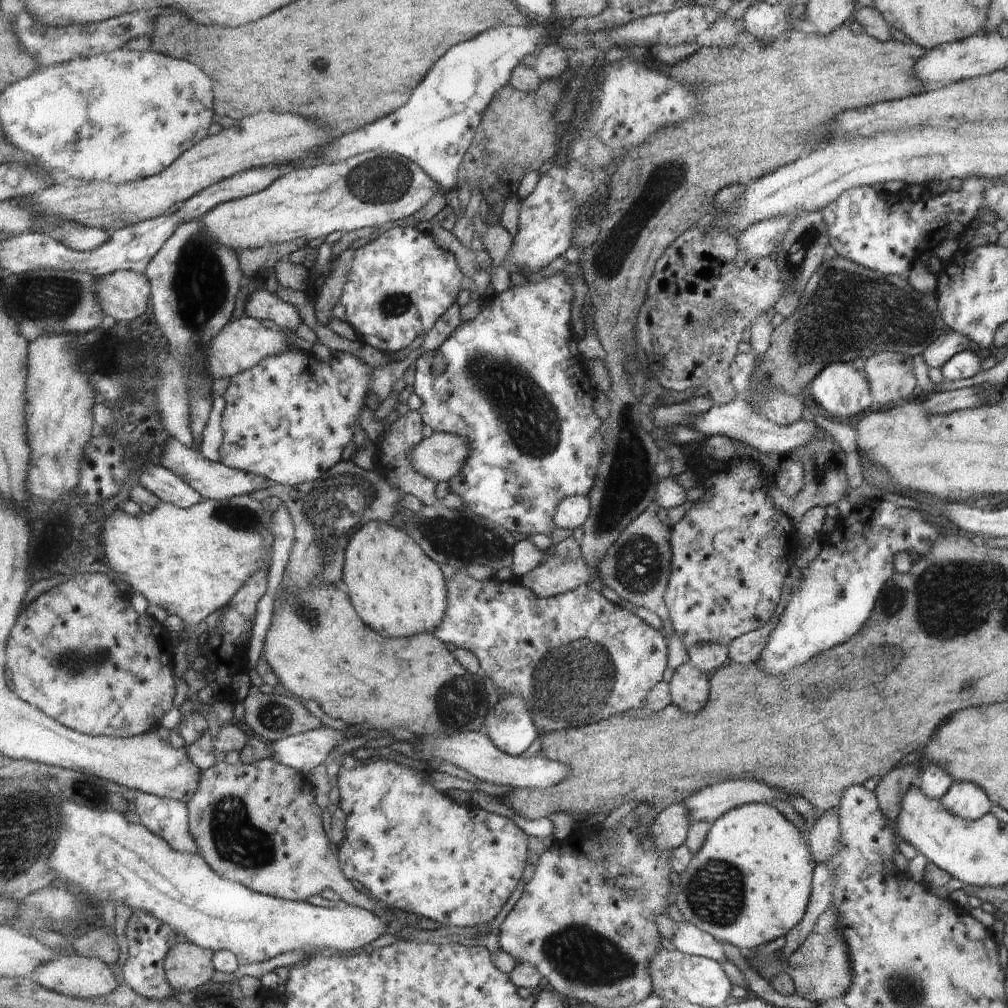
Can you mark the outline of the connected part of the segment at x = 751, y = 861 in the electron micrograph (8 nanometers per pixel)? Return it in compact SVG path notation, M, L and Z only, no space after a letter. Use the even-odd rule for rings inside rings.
M744 803L742 806L728 810L722 816L719 816L710 826L705 841L701 847L693 854L692 860L688 868L682 873L676 896L676 906L679 908L680 914L684 921L691 922L696 928L702 932L711 934L719 943L730 942L734 946L742 950L758 950L767 942L776 940L779 936L786 936L790 930L793 930L798 923L804 918L806 904L810 896L810 884L812 884L812 870L814 870L814 860L812 860L811 850L808 850L808 844L804 840L804 836L800 834L800 830L788 822L776 807L768 803Z

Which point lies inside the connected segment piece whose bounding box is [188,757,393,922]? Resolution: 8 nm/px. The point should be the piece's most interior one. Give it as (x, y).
(257, 823)

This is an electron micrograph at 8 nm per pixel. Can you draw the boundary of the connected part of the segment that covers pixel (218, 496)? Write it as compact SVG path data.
M171 439L167 447L161 452L163 454L162 458L159 458L160 464L172 469L186 479L204 499L226 501L240 495L249 495L256 488L263 487L263 482L266 479L262 475L254 475L253 473L235 469L224 464L221 460L214 462L202 451L196 450L194 446L184 444L180 439Z

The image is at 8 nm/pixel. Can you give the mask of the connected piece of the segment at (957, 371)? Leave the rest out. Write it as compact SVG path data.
M967 348L958 352L945 365L941 366L943 380L972 378L991 363L989 359L985 358L985 353L977 353Z

